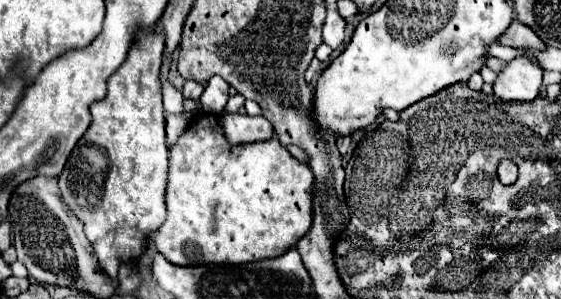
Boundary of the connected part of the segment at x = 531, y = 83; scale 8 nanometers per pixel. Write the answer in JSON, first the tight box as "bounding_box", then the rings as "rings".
{"bounding_box":[493,57,543,101],"rings":[[[515,57],[497,71],[493,93],[503,101],[529,101],[539,95],[543,69],[527,57]]]}

